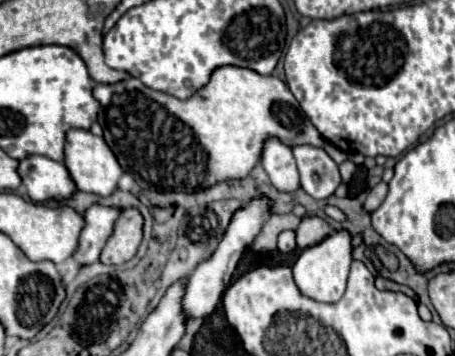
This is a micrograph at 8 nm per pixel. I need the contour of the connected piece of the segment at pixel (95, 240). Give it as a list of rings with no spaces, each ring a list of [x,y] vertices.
[[[99,203],[91,205],[85,211],[85,229],[81,231],[79,247],[73,255],[81,265],[87,265],[99,259],[101,249],[105,247],[107,239],[113,235],[115,221],[119,219],[121,211],[123,209],[119,207],[107,207]]]

